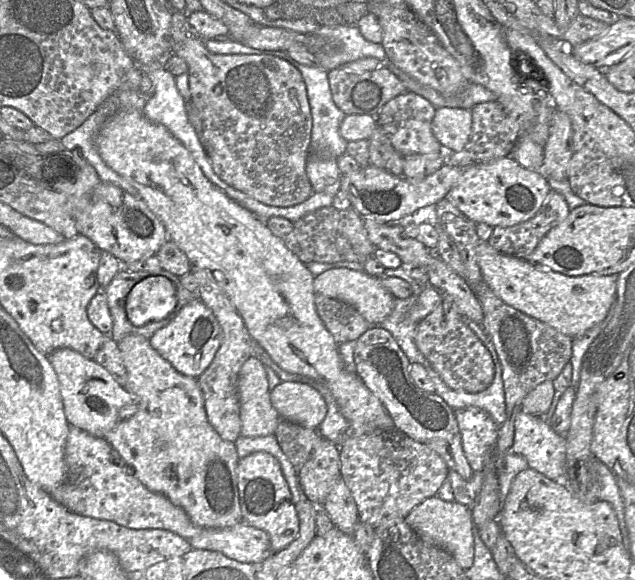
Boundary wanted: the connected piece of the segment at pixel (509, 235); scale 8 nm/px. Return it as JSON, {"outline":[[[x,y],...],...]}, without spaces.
{"outline":[[[551,189],[531,219],[509,227],[493,227],[488,243],[502,254],[527,259],[543,236],[561,223],[569,212],[564,197]]]}

